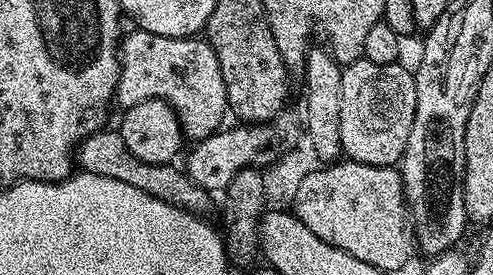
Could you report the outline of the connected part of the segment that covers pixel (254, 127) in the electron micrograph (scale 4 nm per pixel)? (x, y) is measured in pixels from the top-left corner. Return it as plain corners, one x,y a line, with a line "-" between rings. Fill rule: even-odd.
284,109
270,120
247,124
248,127
220,129
206,139
193,144
184,170
194,183
211,193
223,192
234,175
246,167
263,168
280,157
282,152
289,151
300,139
300,119

